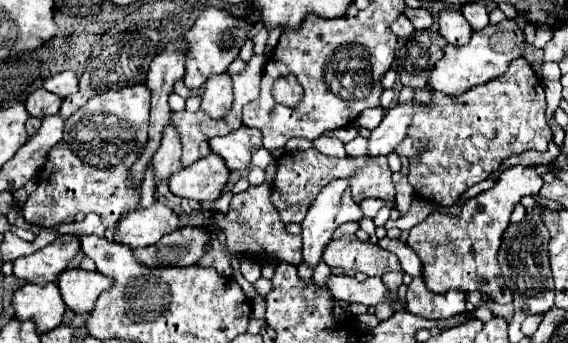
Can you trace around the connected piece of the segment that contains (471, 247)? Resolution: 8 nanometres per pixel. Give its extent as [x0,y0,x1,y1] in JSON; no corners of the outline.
[406,165,544,305]

